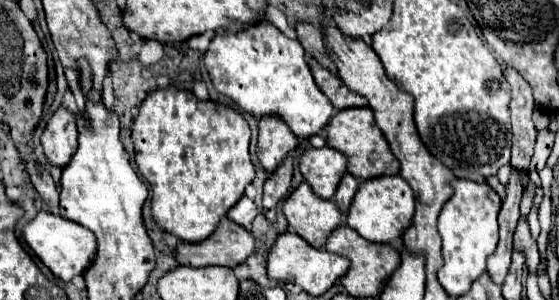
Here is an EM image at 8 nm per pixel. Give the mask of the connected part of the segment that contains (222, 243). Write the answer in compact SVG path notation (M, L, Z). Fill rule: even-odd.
M222 218L214 234L204 242L180 242L176 246L176 262L184 266L238 266L254 252L254 236L236 222Z

